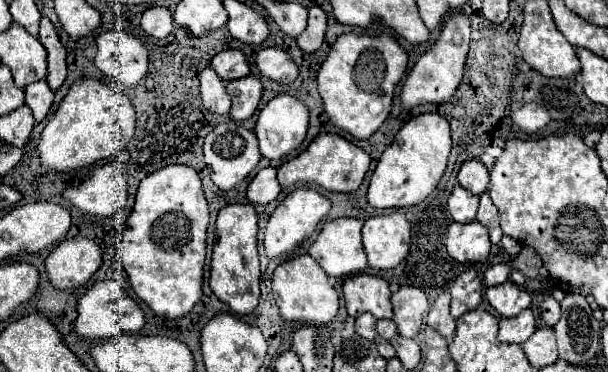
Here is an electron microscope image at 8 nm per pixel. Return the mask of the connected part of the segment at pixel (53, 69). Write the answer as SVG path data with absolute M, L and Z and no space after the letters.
M42 16L40 20L40 36L38 40L44 44L46 52L48 52L48 76L46 82L52 90L58 90L66 78L66 50L56 34L54 24Z

